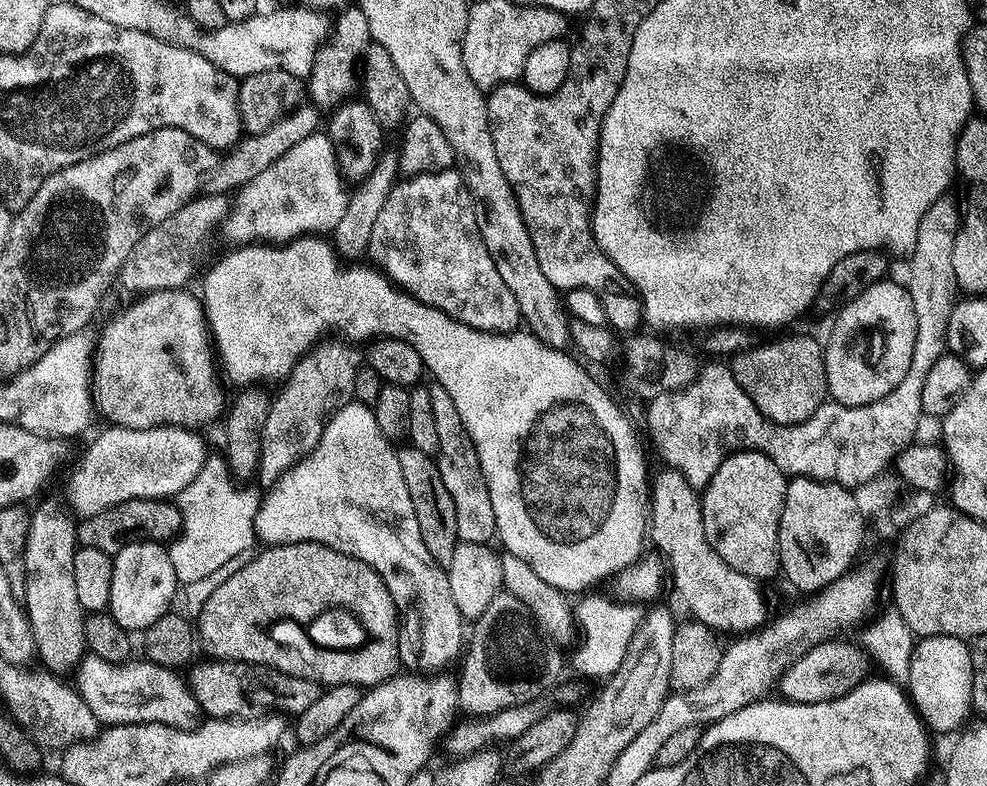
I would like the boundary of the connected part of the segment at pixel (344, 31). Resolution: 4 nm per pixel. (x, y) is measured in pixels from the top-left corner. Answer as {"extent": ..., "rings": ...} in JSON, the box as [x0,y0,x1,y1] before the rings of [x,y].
{"extent":[306,6,372,110],"rings":[[[359,6],[346,8],[339,13],[341,16],[331,25],[324,43],[321,44],[318,54],[314,58],[314,66],[306,77],[307,95],[321,110],[335,108],[337,104],[349,99],[355,93],[352,92],[355,88],[357,91],[358,65],[372,40],[370,22],[366,22],[366,14],[362,14]]]}

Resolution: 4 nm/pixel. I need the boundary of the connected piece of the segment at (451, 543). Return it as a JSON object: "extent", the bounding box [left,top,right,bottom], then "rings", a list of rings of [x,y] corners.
{"extent":[396,446,460,566],"rings":[[[400,446],[396,448],[396,453],[398,467],[402,470],[402,478],[406,482],[406,490],[410,490],[410,502],[414,502],[422,543],[426,546],[426,550],[430,550],[430,558],[434,558],[434,562],[448,566],[460,539],[458,522],[454,518],[454,502],[442,483],[442,474],[438,474],[434,457],[430,454],[422,454],[422,450],[411,446]]]}

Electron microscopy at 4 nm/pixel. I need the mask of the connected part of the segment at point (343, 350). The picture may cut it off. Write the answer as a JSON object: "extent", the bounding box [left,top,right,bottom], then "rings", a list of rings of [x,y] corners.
{"extent":[258,343,356,486],"rings":[[[319,343],[296,364],[288,379],[279,385],[280,393],[271,397],[268,417],[262,429],[258,480],[271,486],[284,472],[299,463],[318,446],[328,420],[342,406],[353,403],[356,356],[345,343]]]}

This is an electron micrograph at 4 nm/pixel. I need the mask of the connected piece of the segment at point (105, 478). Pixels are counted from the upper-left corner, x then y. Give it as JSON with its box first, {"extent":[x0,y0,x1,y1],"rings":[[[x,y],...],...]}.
{"extent":[68,426,210,518],"rings":[[[104,426],[89,442],[68,482],[71,509],[83,518],[102,514],[102,510],[110,510],[110,506],[127,500],[176,498],[194,481],[210,457],[210,450],[200,435],[191,428],[171,426],[146,430]]]}

